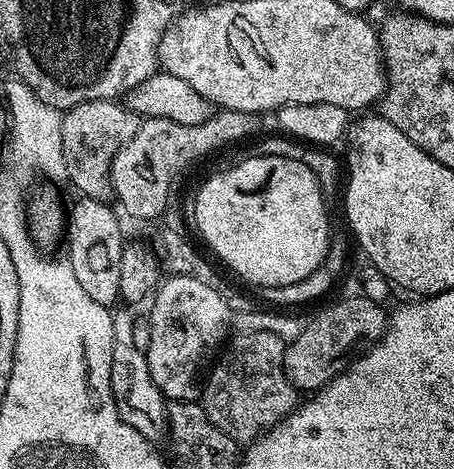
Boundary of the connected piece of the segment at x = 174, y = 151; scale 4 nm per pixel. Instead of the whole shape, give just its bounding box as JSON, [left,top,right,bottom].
[110,109,255,221]

